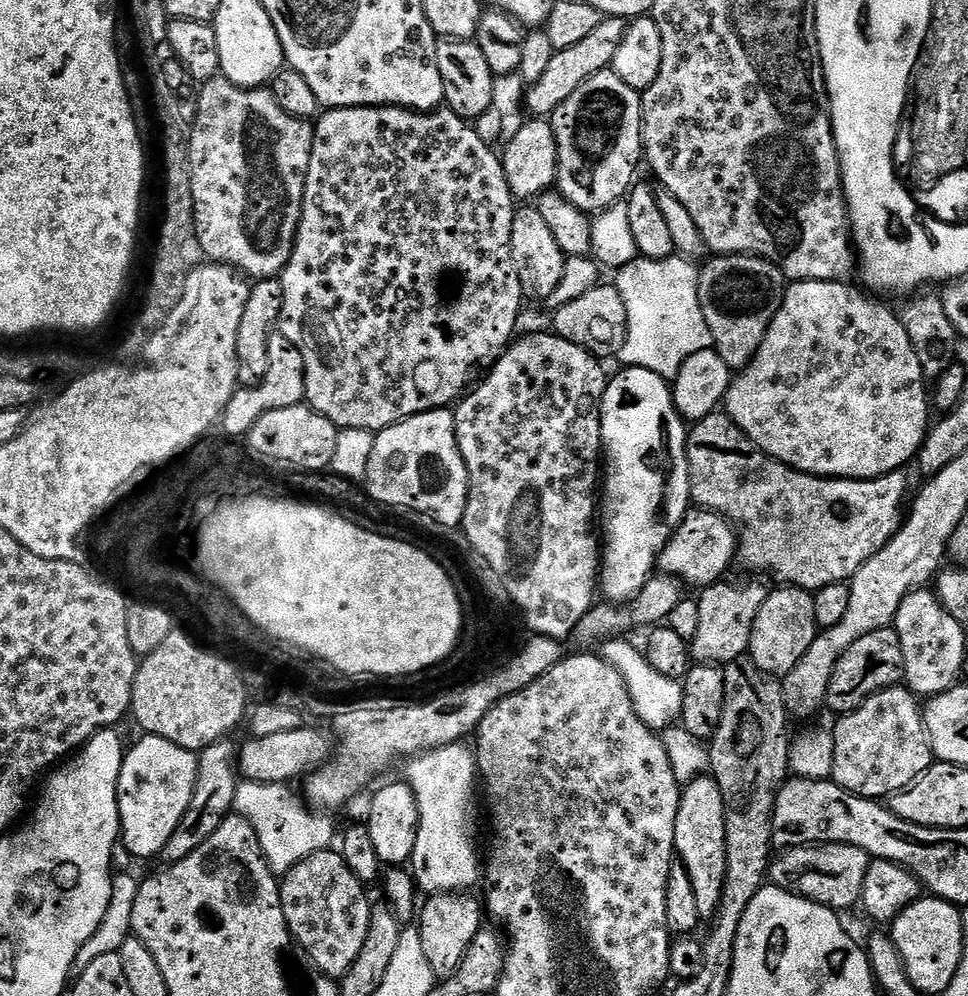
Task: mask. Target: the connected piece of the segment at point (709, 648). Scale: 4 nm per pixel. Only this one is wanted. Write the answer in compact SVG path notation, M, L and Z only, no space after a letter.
M721 582L711 584L699 593L698 599L698 634L690 641L690 651L693 661L697 664L715 664L723 666L739 656L745 655L748 651L748 643L752 637L752 627L758 618L758 610L762 610L762 602L768 597L769 589L763 588L760 584L728 584Z

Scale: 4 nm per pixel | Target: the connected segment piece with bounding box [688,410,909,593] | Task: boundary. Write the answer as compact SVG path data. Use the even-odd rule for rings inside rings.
M723 411L712 412L706 418L695 421L691 425L688 433L688 477L690 478L690 490L692 491L691 503L701 508L707 508L709 512L717 512L732 527L736 533L738 545L738 560L745 564L752 572L761 572L764 576L769 576L780 586L791 586L802 588L806 592L815 593L821 588L831 584L842 584L851 581L852 576L864 563L867 562L899 529L902 523L902 512L900 507L909 499L908 480L904 477L903 471L897 470L889 472L887 476L876 476L873 480L841 480L839 478L825 478L822 476L807 476L804 472L797 472L795 468L788 468L785 464L779 464L776 460L761 452L730 417Z

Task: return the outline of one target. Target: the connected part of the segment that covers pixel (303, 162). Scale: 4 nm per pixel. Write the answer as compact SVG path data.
M229 80L203 81L188 145L194 182L194 222L205 257L228 264L253 281L279 277L290 262L302 218L302 198L312 153L313 125L286 114L267 87L239 88Z

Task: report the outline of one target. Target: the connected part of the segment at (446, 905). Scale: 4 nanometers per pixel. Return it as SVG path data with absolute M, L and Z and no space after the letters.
M432 894L423 901L418 912L420 920L420 940L418 947L425 952L426 962L430 962L430 970L434 970L437 978L452 976L460 963L466 958L466 952L480 933L482 921L482 904L471 900L468 894Z

